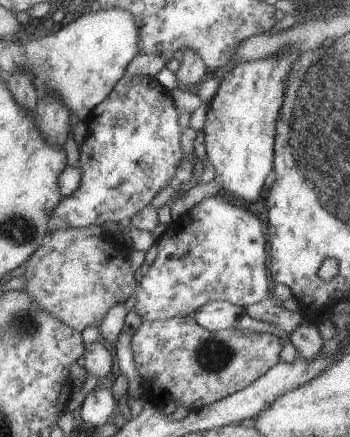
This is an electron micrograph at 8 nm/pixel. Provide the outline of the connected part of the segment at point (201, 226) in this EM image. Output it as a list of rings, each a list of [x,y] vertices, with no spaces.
[[[218,192],[195,204],[179,218],[173,219],[166,229],[161,229],[156,240],[158,253],[146,275],[138,283],[134,309],[142,321],[168,320],[192,315],[202,305],[214,300],[246,308],[262,301],[272,293],[270,277],[266,271],[266,239],[264,223],[251,211],[251,206],[235,205],[226,201],[226,194]]]

